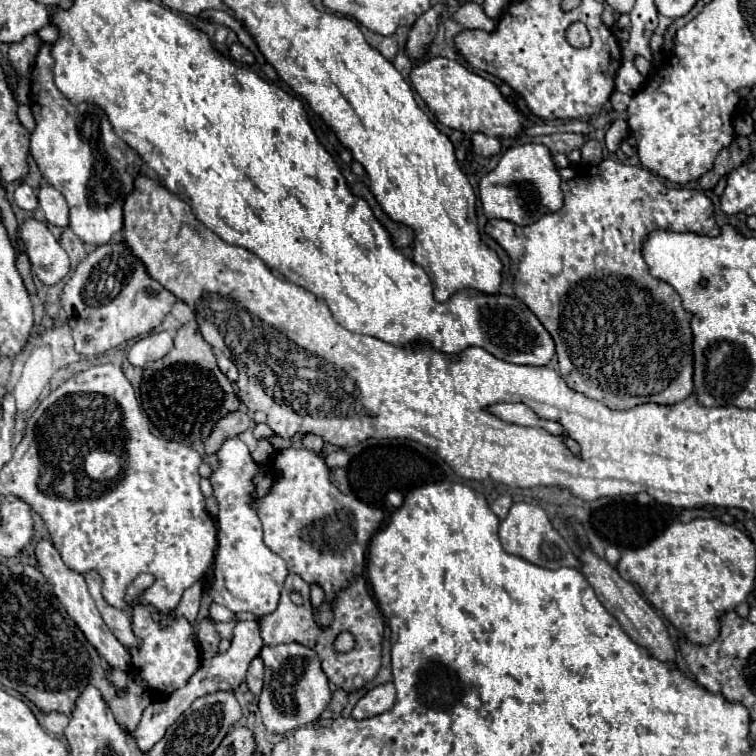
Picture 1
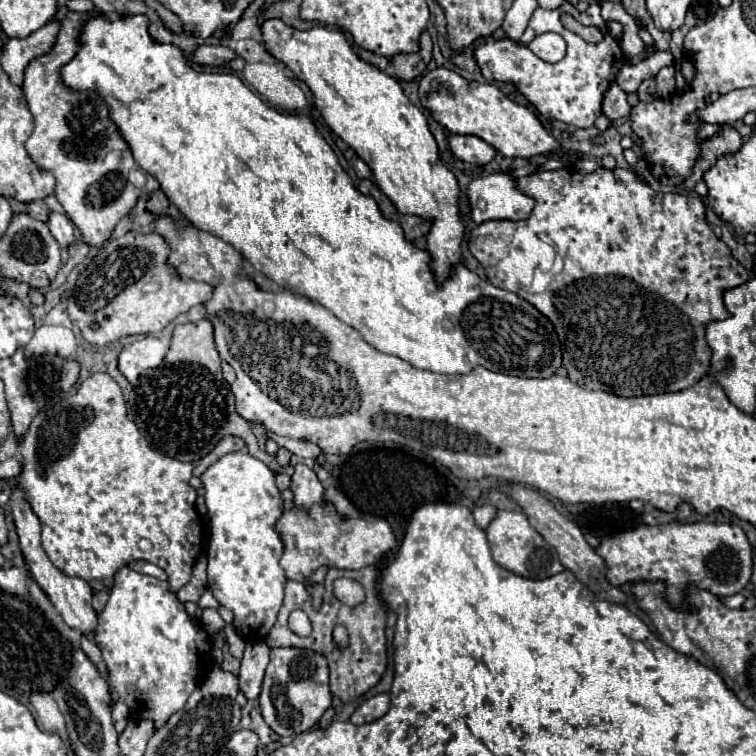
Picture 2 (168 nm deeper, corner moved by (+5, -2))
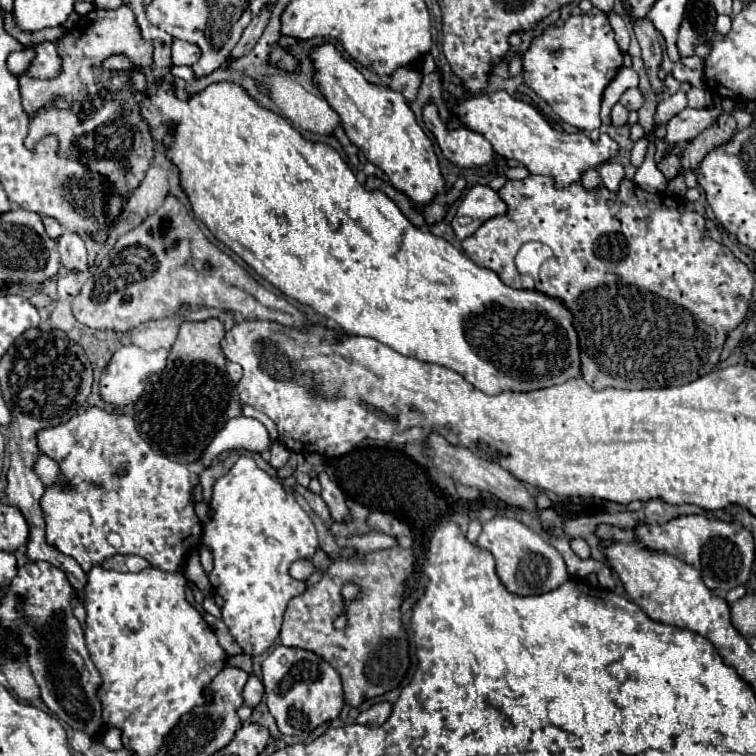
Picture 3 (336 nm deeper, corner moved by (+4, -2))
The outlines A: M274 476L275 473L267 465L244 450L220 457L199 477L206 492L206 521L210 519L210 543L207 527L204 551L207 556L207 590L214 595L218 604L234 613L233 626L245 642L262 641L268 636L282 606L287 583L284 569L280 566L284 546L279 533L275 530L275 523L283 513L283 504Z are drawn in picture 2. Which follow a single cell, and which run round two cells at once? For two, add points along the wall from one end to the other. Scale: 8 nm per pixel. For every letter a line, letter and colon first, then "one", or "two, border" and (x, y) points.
A: one

